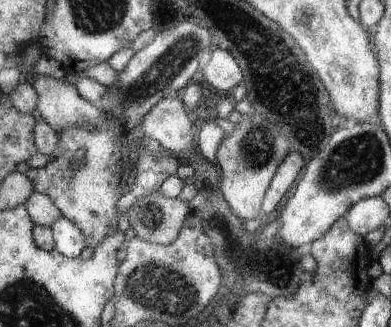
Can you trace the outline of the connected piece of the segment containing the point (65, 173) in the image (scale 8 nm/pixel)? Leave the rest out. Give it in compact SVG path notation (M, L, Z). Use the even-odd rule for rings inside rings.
M116 117L110 118L110 125L102 129L84 129L70 127L59 135L60 143L50 164L38 169L35 179L35 191L50 196L63 216L76 223L84 233L86 247L95 249L106 241L106 237L114 235L118 227L118 203L126 186L127 179L122 174L122 150L120 131L125 130ZM84 149L82 162L76 171L71 171L76 153Z

